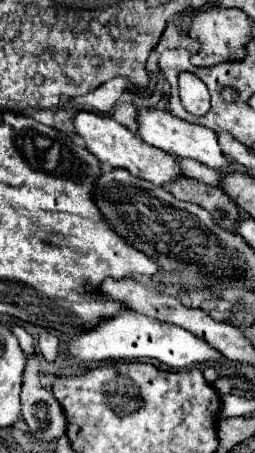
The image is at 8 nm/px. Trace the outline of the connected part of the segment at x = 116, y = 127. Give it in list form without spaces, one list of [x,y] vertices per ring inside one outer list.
[[[76,111],[72,121],[74,121],[78,137],[84,139],[86,149],[100,163],[108,163],[112,167],[126,167],[132,175],[138,175],[138,177],[152,181],[154,185],[162,185],[162,187],[166,183],[170,183],[174,177],[182,175],[178,169],[178,163],[174,161],[172,155],[166,155],[162,149],[150,147],[138,135],[134,135],[132,131],[128,131],[124,125],[116,123],[108,115],[100,115],[100,113],[92,113],[92,111]]]

